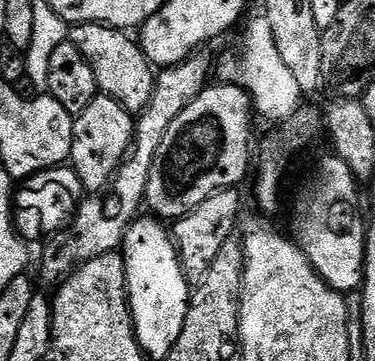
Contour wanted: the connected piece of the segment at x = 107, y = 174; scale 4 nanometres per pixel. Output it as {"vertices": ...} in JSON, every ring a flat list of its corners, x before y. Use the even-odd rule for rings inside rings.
{"vertices":[[98,94,73,121,71,154,68,163,76,179,86,188,86,193,101,194,108,189,116,171,121,167,131,151,131,141,135,136,135,116,110,96]]}

